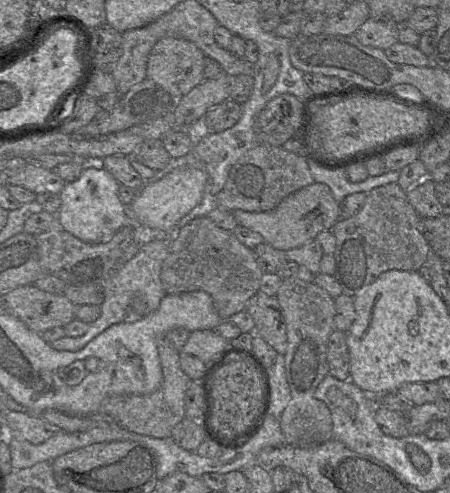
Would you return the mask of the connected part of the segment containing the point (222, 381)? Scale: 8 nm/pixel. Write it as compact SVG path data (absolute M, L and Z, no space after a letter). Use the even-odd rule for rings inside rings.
M230 354L225 364L212 375L208 386L211 398L211 431L229 442L242 439L255 425L263 401L262 377L252 359L243 354Z

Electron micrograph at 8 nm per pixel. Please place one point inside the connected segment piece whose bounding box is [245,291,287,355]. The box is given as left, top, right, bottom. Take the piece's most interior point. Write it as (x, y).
(266, 311)

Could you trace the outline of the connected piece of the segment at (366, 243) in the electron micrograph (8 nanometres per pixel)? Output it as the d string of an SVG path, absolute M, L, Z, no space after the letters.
M398 183L371 190L357 214L348 219L340 218L331 231L336 239L334 277L341 286L342 295L354 298L389 270L419 271L430 253L420 231L420 220Z

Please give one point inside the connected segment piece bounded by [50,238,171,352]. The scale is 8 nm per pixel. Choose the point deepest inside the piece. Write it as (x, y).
(141, 273)

